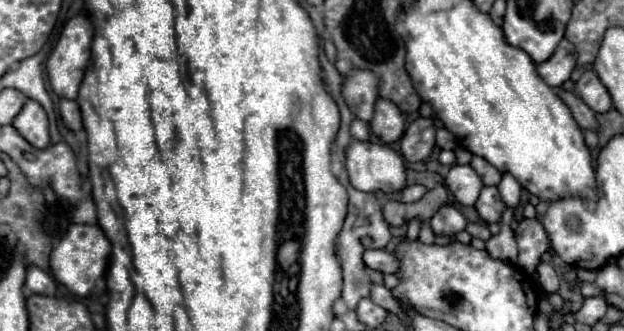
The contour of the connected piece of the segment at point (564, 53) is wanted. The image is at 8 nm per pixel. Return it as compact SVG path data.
M567 39L559 43L551 59L537 65L541 79L549 87L561 87L571 77L573 69L575 69L575 47Z

